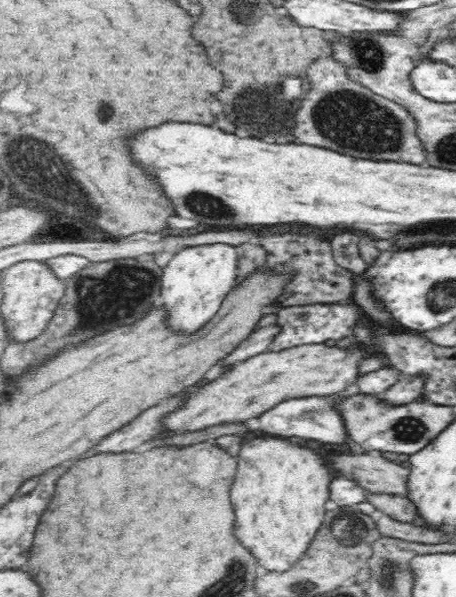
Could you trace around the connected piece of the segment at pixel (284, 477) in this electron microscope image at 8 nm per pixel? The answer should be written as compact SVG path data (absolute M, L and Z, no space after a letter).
M255 438L241 446L237 476L231 486L231 502L237 516L235 536L243 546L247 546L247 550L251 550L251 554L255 554L257 564L265 570L283 572L291 570L291 566L299 562L324 523L325 502L330 499L329 482L332 479L329 466L315 450L295 446L285 438Z

